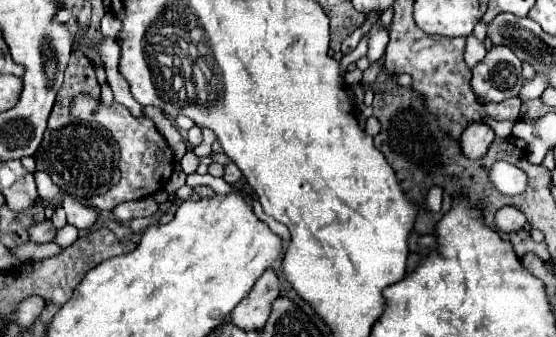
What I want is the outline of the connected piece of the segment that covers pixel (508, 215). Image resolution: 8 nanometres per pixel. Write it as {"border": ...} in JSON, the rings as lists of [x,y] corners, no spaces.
{"border":[[[504,206],[496,212],[496,226],[502,232],[518,232],[524,228],[524,224],[526,224],[524,214],[512,206]]]}

